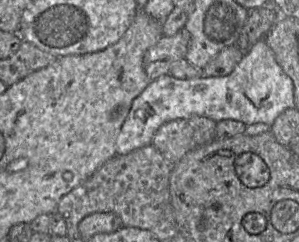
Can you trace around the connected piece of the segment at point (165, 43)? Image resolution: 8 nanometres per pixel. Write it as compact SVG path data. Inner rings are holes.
M184 28L174 36L161 36L143 56L144 70L151 80L168 74L172 65L185 58L190 45L190 34Z

